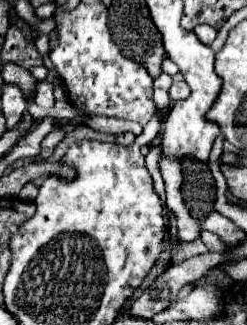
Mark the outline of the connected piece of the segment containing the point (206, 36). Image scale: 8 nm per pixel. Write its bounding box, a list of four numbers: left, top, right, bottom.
[194,25,216,45]

